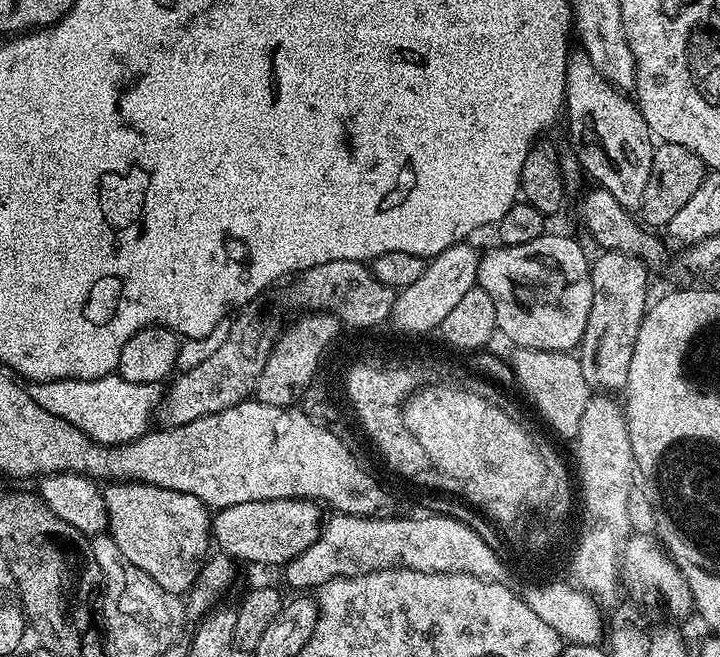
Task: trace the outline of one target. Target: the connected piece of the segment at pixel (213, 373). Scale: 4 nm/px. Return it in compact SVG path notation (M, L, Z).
M256 306L245 307L231 317L232 325L226 342L222 342L222 346L218 346L218 350L214 350L206 362L198 362L198 366L179 373L181 376L172 384L172 393L169 396L167 393L158 412L158 420L163 427L173 428L194 422L203 416L240 404L255 393L256 383L266 366L266 358L270 358L272 348L276 345L282 324L270 313L259 312L252 307Z

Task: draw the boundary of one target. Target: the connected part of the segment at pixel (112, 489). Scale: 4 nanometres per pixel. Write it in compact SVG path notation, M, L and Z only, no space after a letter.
M112 482L103 489L108 515L107 535L138 570L150 574L162 590L177 594L191 592L212 540L210 509L194 494L166 490L137 482Z

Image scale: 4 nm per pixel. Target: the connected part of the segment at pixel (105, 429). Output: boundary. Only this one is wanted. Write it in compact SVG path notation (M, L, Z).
M113 374L93 380L45 380L33 383L30 391L34 402L38 402L38 406L42 406L42 410L50 410L50 414L78 426L78 430L82 430L82 434L86 434L94 442L117 445L129 444L131 440L137 440L149 431L151 424L148 423L154 420L154 413L162 400L160 389L162 388L159 383L139 384Z

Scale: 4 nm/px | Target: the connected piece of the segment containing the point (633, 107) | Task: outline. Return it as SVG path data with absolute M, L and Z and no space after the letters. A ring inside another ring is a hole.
M576 50L569 55L566 70L566 90L564 91L564 108L566 120L568 116L568 136L572 139L574 159L586 175L592 179L593 185L605 188L625 210L639 209L642 194L646 194L646 182L650 178L654 137L649 132L642 118L635 99L628 100L623 91L614 87L609 80L602 78L594 68L594 62L582 50Z

